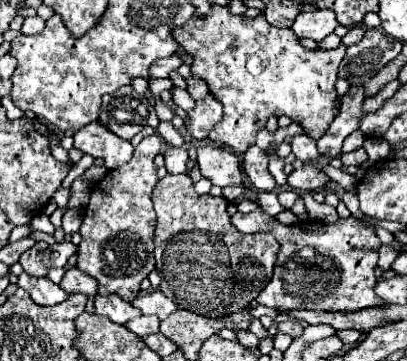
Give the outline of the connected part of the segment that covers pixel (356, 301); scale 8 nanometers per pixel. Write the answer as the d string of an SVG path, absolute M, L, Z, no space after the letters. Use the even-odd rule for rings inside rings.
M263 208L255 212L231 216L233 226L239 232L271 232L279 242L279 254L271 282L257 296L257 302L277 310L327 310L327 312L355 312L363 308L387 306L375 296L375 266L381 240L377 234L363 226L357 218L345 218L335 224L315 224L313 232L305 230L305 224L283 226Z

